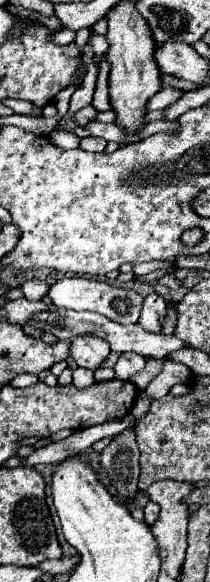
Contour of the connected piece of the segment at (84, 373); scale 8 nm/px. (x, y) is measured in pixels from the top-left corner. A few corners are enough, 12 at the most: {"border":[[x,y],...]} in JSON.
{"border":[[74,369],[72,383],[88,387],[94,383],[94,371]]}

